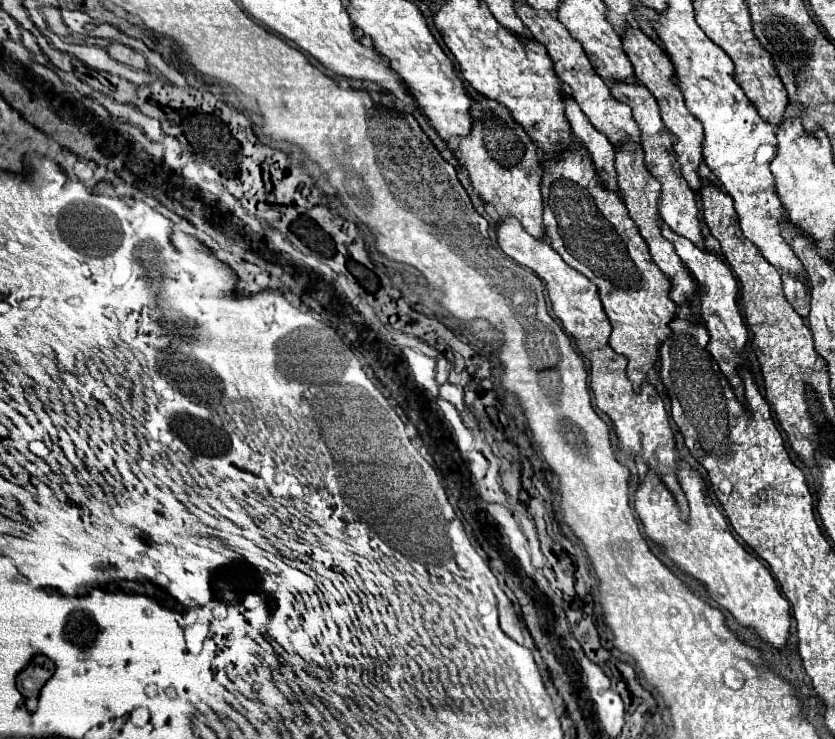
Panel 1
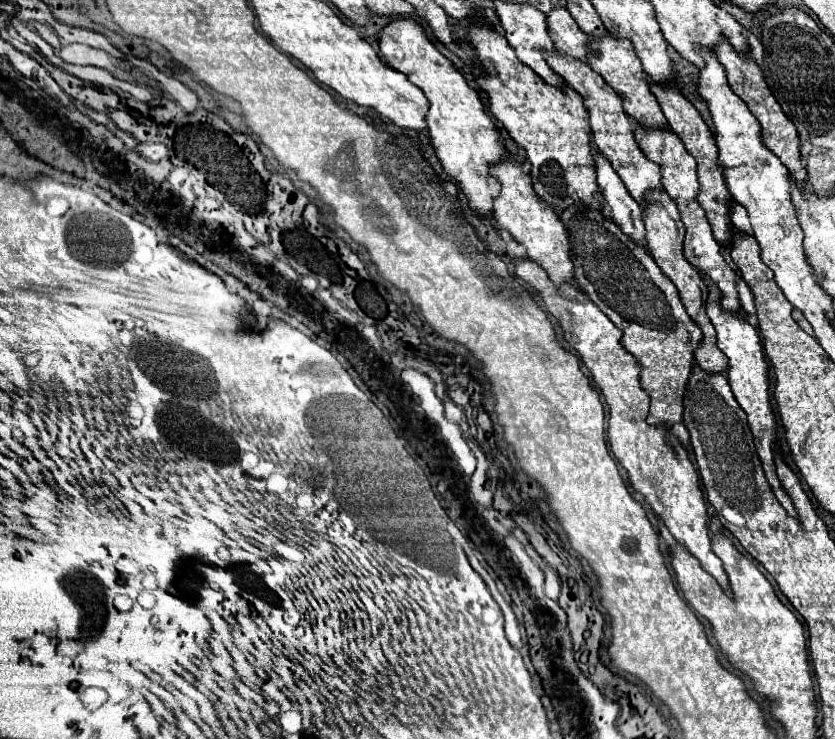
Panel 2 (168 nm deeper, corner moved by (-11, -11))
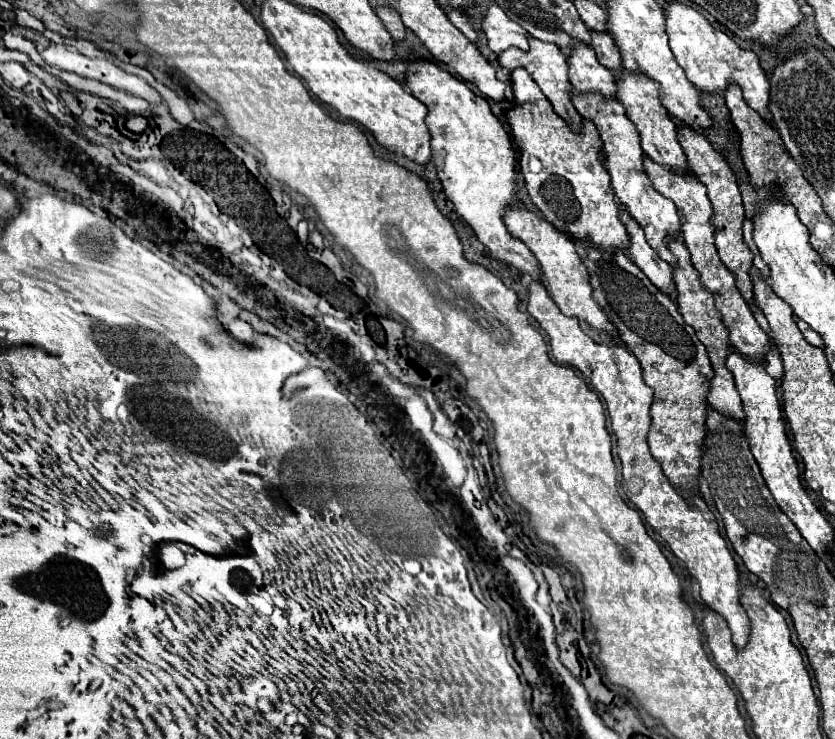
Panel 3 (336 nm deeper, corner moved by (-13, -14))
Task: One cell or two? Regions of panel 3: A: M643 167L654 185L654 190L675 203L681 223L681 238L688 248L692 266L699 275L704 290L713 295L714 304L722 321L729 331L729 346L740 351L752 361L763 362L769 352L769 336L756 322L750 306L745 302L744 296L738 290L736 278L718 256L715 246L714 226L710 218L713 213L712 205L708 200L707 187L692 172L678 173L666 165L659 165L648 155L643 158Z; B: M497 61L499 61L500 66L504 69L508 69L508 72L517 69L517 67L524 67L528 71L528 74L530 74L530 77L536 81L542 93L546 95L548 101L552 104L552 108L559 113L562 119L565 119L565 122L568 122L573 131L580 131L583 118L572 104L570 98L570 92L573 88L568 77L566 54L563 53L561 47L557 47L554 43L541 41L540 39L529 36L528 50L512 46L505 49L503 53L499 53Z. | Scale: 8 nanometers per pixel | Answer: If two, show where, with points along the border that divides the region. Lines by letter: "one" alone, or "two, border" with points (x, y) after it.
A: one
B: one

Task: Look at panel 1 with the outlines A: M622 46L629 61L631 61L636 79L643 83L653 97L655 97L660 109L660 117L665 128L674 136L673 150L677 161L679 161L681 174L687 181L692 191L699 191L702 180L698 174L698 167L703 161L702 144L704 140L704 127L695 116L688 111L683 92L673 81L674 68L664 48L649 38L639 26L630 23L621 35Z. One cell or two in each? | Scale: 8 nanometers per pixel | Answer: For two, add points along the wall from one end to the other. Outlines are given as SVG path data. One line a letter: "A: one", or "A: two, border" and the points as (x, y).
A: one

